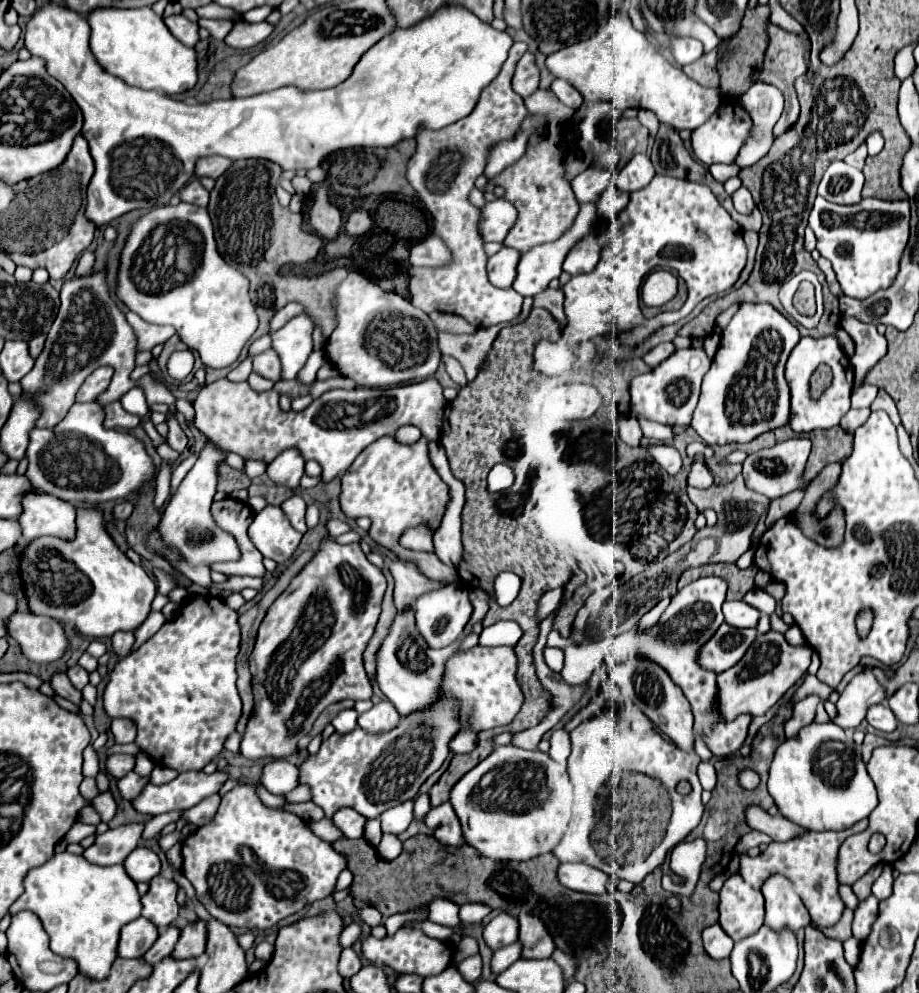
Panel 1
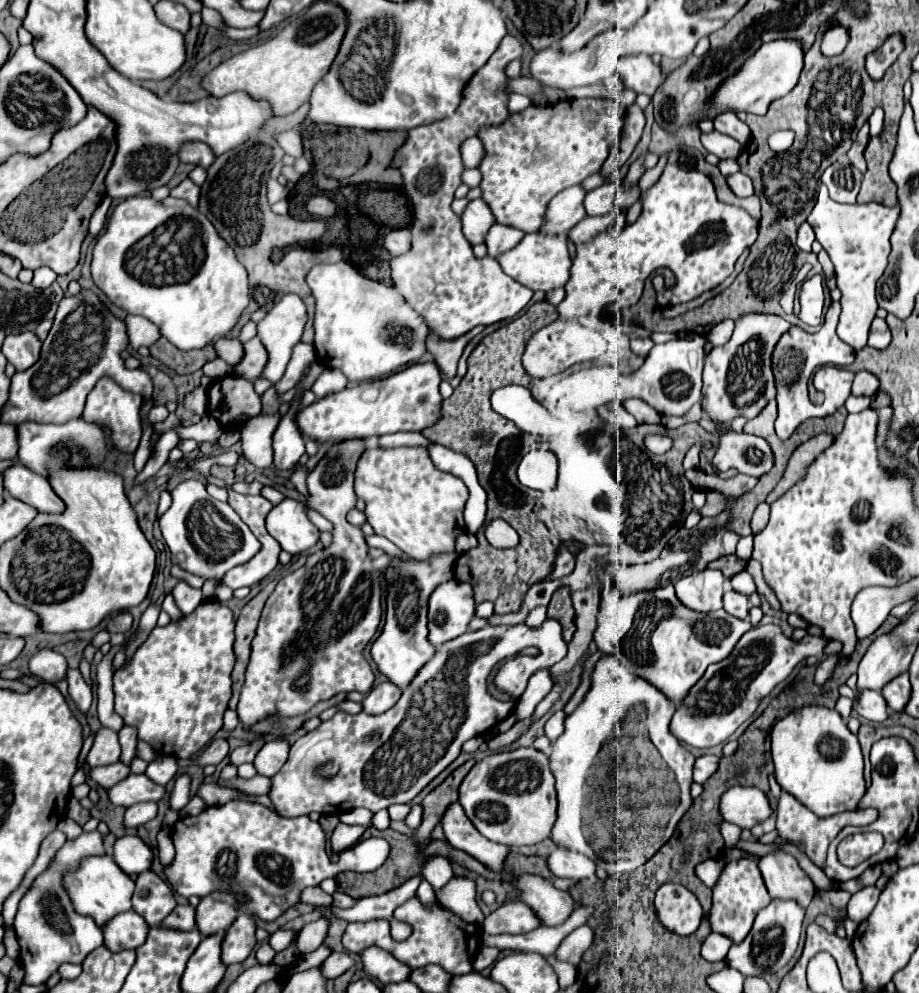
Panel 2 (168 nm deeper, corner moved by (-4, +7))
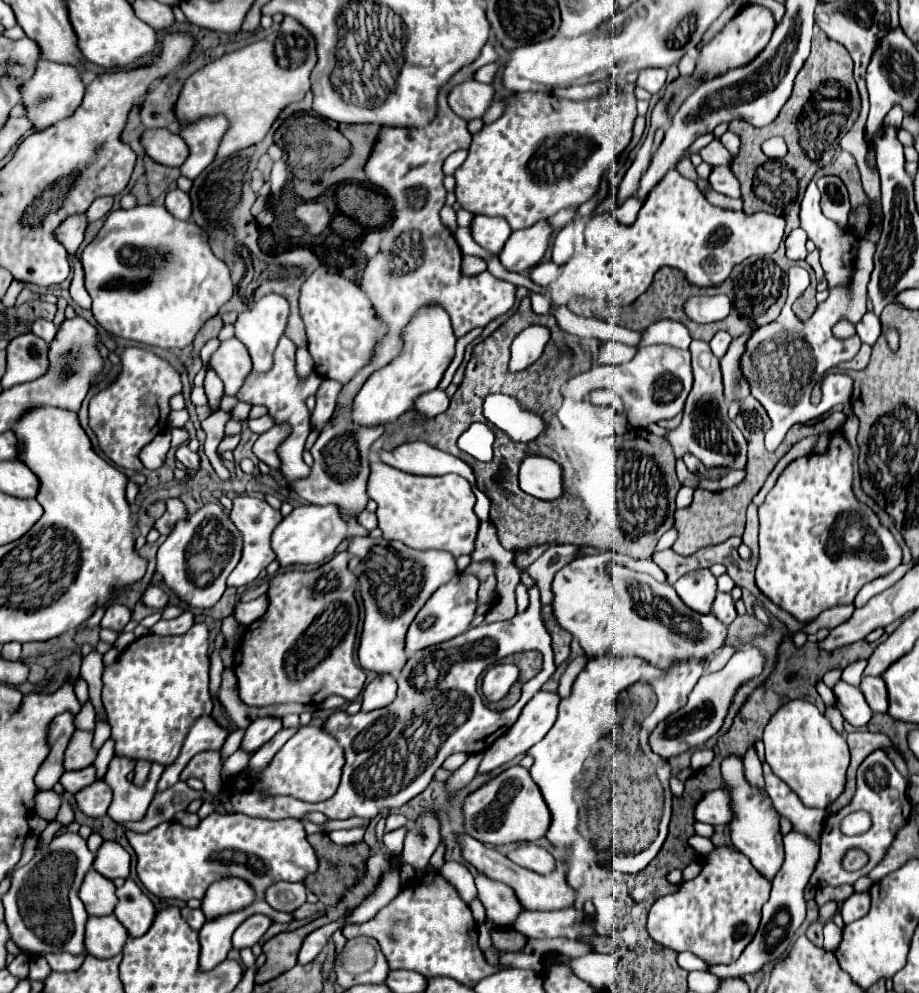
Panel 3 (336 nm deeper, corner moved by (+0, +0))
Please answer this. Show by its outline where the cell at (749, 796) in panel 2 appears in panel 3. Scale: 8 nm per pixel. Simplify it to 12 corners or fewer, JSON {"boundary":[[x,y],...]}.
{"boundary":[[723,790],[705,792],[695,808],[695,820],[727,824],[733,818]]}

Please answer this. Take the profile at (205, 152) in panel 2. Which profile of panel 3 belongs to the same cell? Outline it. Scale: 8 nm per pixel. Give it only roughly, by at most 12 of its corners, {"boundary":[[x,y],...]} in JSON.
{"boundary":[[167,128],[141,134],[145,154],[163,166],[179,168],[187,144]]}

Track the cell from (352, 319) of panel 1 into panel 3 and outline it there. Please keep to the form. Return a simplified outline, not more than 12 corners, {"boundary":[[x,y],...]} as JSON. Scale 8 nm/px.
{"boundary":[[319,266],[299,310],[315,372],[341,384],[383,334],[365,292]]}

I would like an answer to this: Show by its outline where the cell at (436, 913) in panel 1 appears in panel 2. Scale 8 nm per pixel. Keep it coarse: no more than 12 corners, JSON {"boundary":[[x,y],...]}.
{"boundary":[[445,857],[425,863],[423,877],[441,891],[453,877]]}

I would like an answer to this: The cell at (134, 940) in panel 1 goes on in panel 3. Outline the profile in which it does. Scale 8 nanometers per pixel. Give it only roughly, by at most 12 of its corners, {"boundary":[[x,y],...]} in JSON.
{"boundary":[[91,916],[85,950],[119,954],[129,934],[115,916]]}

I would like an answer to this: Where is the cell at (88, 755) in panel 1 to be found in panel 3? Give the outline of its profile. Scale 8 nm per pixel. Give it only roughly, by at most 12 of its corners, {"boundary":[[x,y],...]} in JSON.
{"boundary":[[53,790],[35,796],[34,814],[49,822],[55,818],[62,794]]}

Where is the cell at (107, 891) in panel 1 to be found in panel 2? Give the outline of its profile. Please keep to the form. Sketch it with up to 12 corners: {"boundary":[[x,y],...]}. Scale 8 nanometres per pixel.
{"boundary":[[111,855],[63,873],[73,909],[105,927],[133,907]]}

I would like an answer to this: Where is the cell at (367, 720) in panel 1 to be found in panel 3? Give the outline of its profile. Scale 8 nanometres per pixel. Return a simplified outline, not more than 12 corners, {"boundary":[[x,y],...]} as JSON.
{"boundary":[[379,674],[361,696],[365,712],[395,700],[395,676]]}

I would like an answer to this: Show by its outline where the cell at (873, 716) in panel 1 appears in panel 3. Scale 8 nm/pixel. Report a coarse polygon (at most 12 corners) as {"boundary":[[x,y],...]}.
{"boundary":[[839,680],[835,706],[851,726],[865,726],[873,712],[857,686]]}

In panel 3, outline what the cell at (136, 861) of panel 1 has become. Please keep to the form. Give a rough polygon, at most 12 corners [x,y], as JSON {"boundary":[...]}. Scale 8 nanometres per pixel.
{"boundary":[[103,842],[93,868],[109,880],[127,878],[131,856]]}

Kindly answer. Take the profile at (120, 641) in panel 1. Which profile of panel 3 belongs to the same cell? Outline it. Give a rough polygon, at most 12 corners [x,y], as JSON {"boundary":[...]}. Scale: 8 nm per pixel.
{"boundary":[[113,602],[105,610],[101,628],[121,632],[131,618],[129,608]]}

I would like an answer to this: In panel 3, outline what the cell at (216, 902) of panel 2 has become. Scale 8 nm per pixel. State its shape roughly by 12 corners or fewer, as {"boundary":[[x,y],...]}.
{"boundary":[[241,878],[209,886],[201,910],[207,918],[237,912],[255,900]]}

